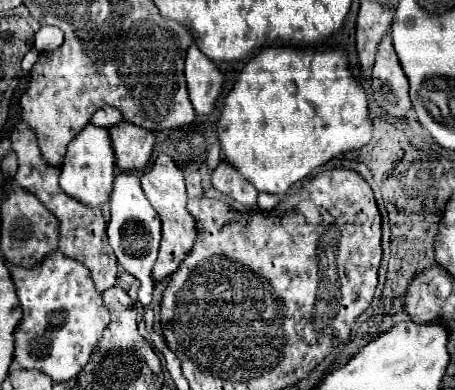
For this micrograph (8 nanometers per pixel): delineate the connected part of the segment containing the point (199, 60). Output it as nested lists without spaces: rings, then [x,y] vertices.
[[[190,45],[186,55],[186,81],[190,91],[190,101],[198,115],[210,115],[214,111],[216,99],[224,87],[222,71],[200,53],[196,45]]]

